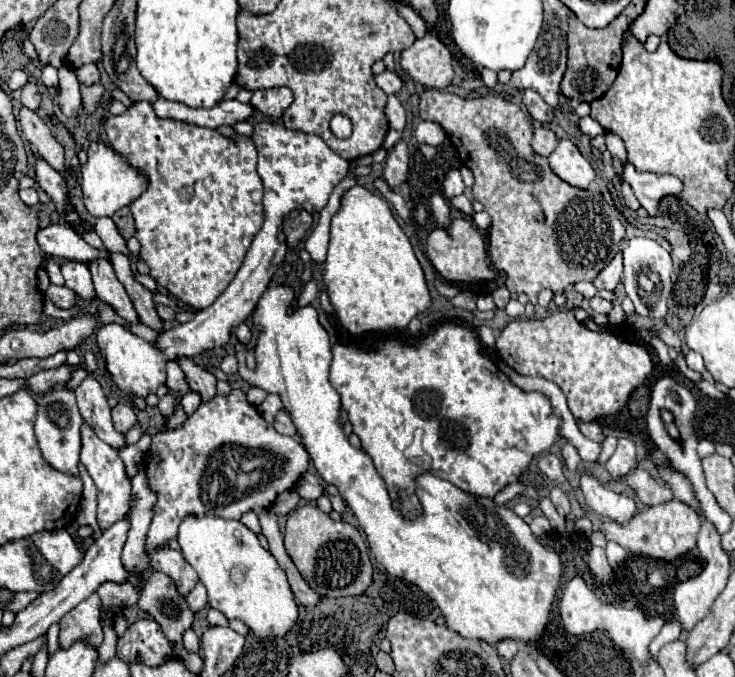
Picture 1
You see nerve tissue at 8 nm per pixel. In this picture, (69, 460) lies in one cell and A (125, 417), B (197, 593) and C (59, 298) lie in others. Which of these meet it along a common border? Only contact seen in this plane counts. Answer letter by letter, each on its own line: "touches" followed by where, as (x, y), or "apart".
A: apart
B: apart
C: apart

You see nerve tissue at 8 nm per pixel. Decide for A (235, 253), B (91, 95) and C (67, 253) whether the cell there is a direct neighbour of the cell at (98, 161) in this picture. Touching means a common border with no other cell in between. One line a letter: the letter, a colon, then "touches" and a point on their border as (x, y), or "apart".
A: touches (134, 169)
B: apart
C: apart

